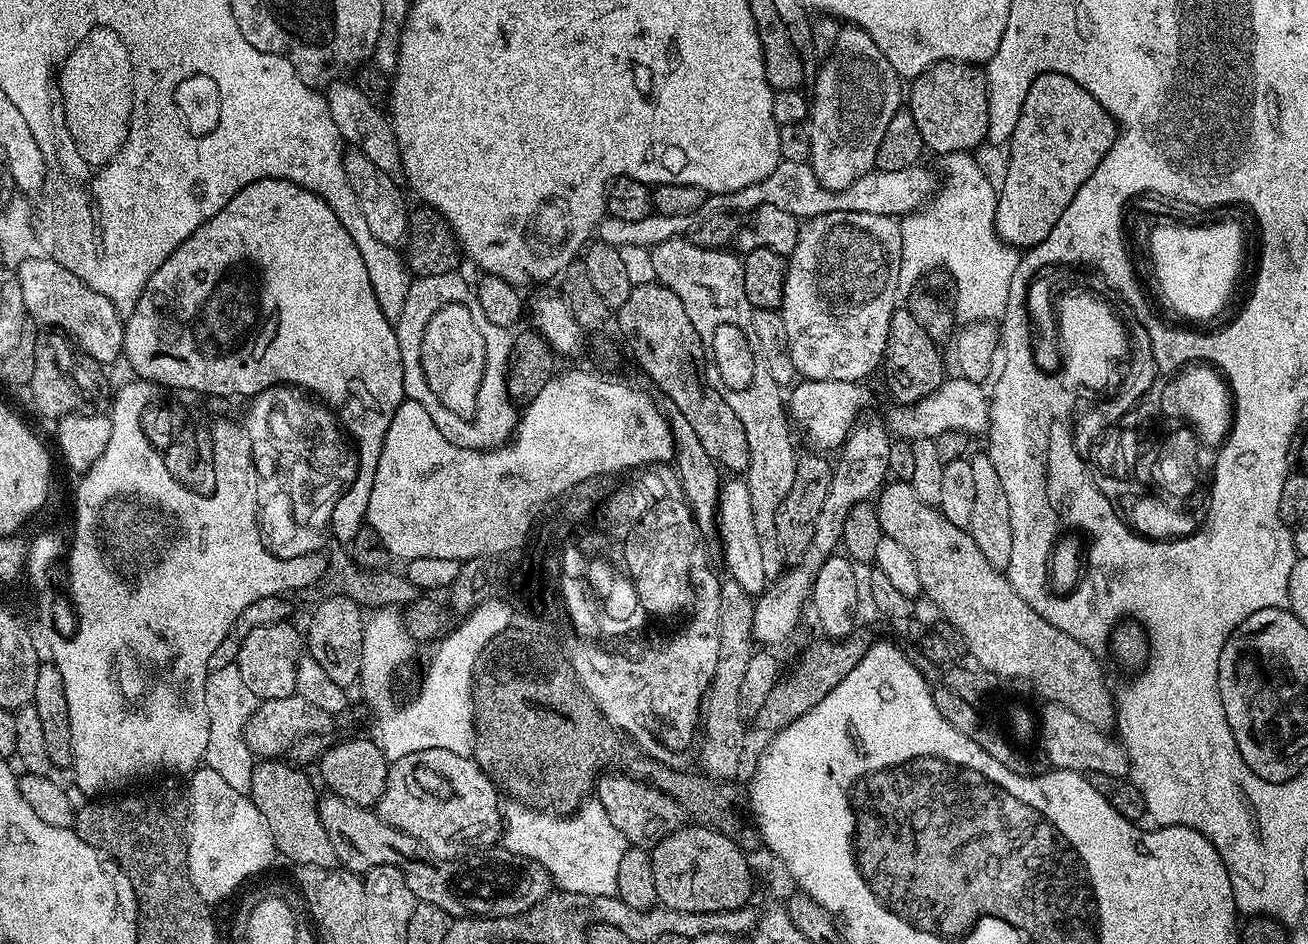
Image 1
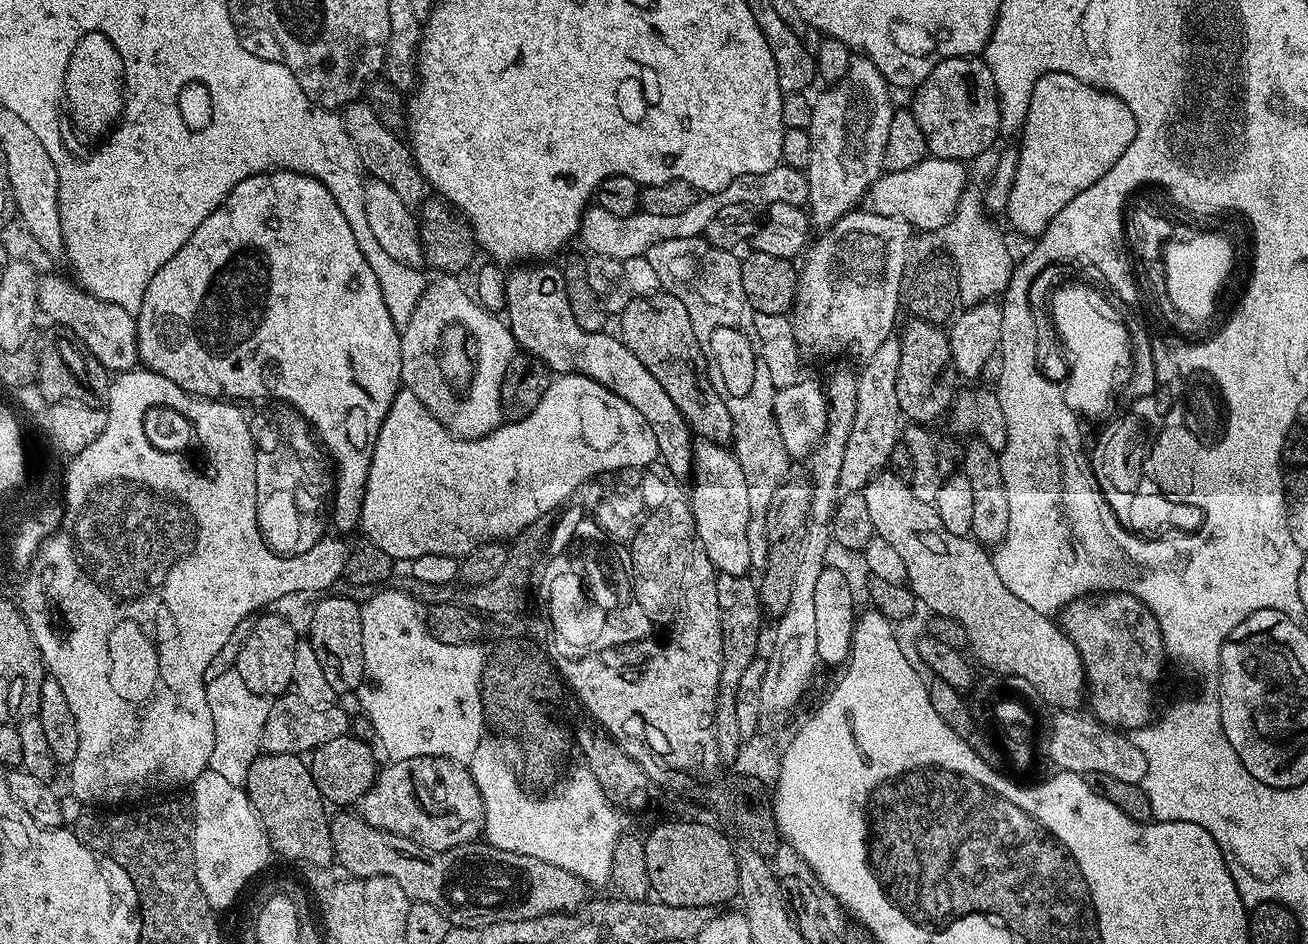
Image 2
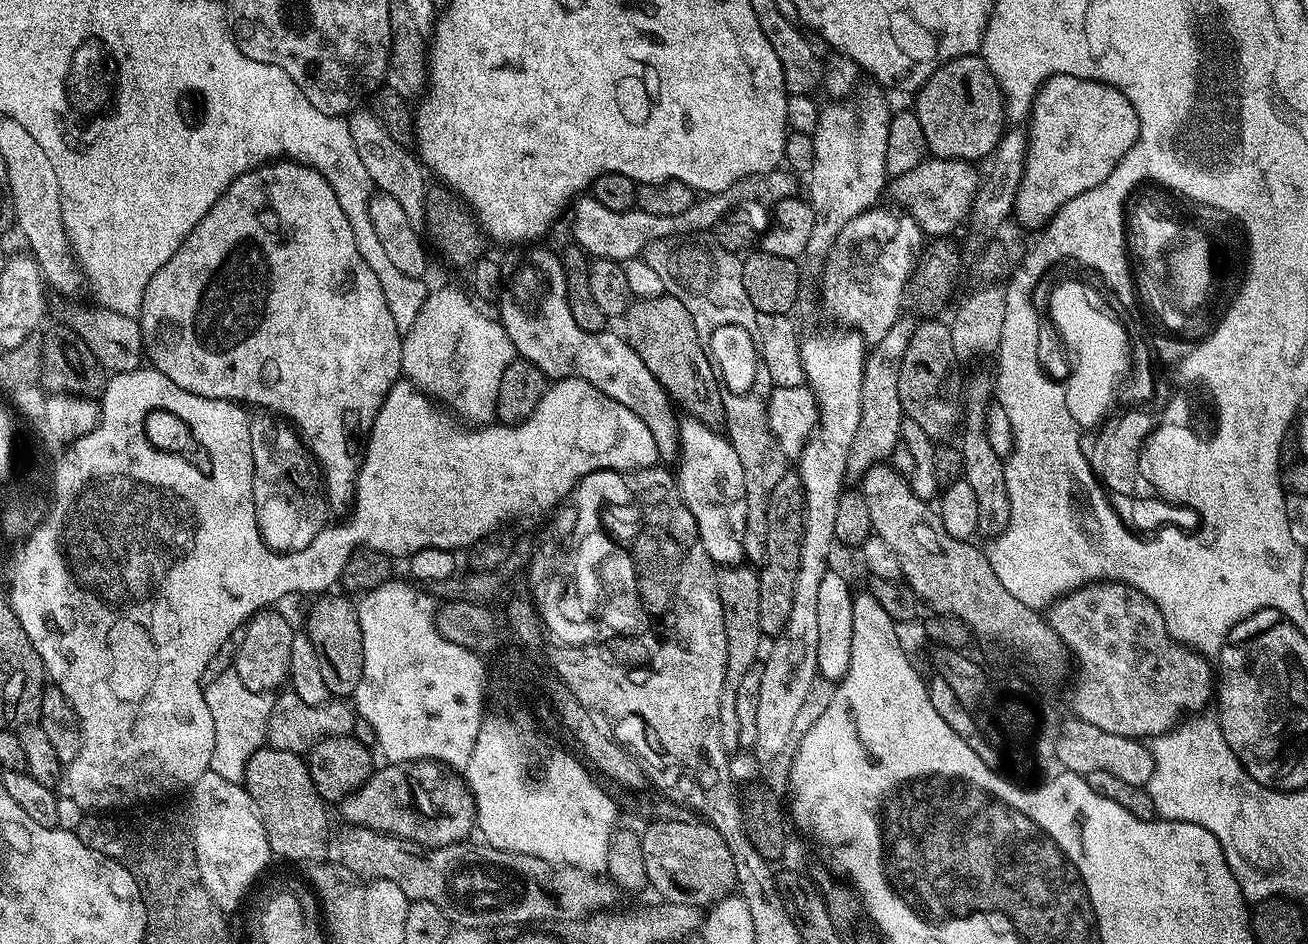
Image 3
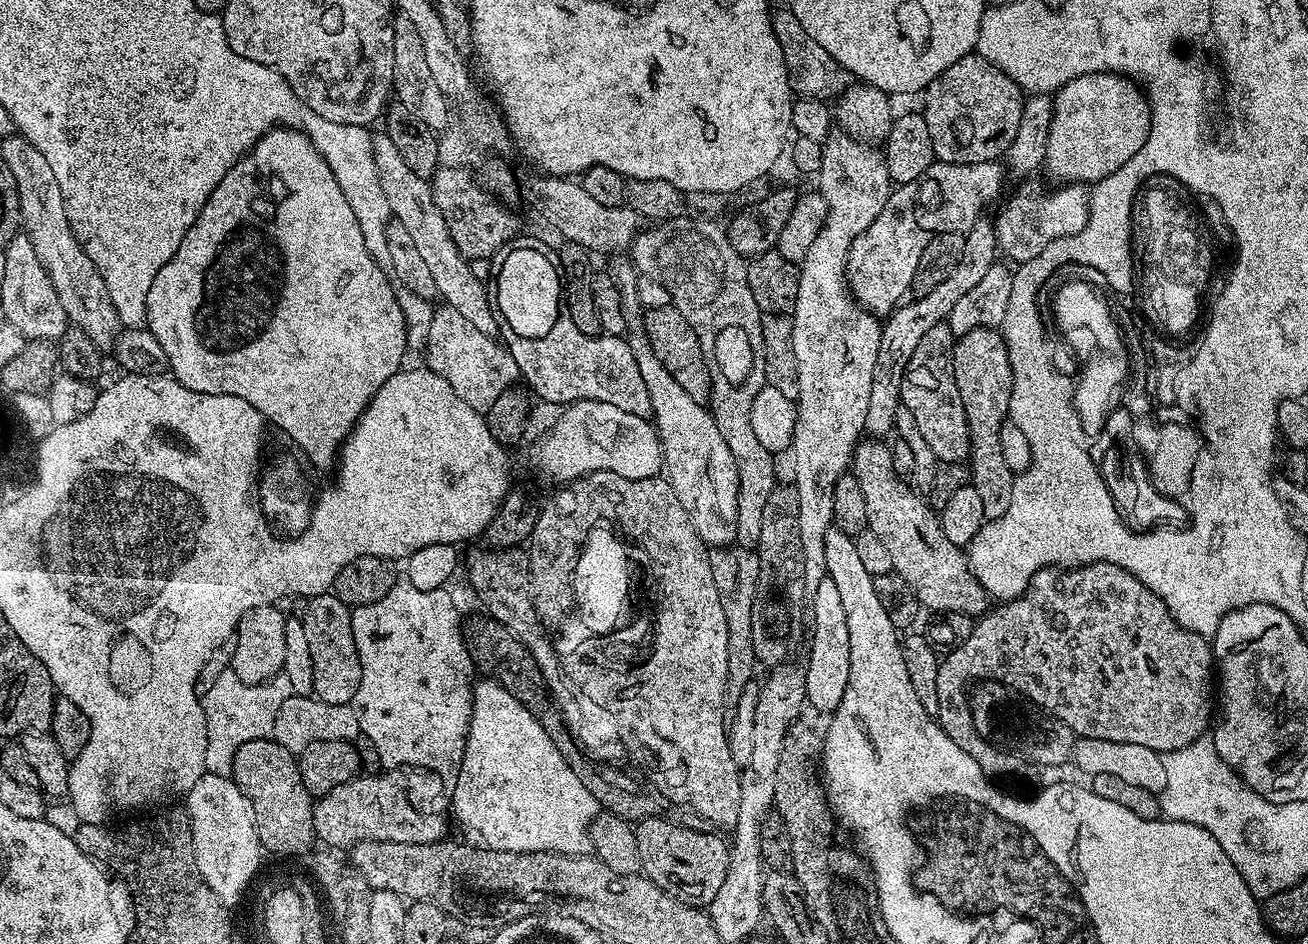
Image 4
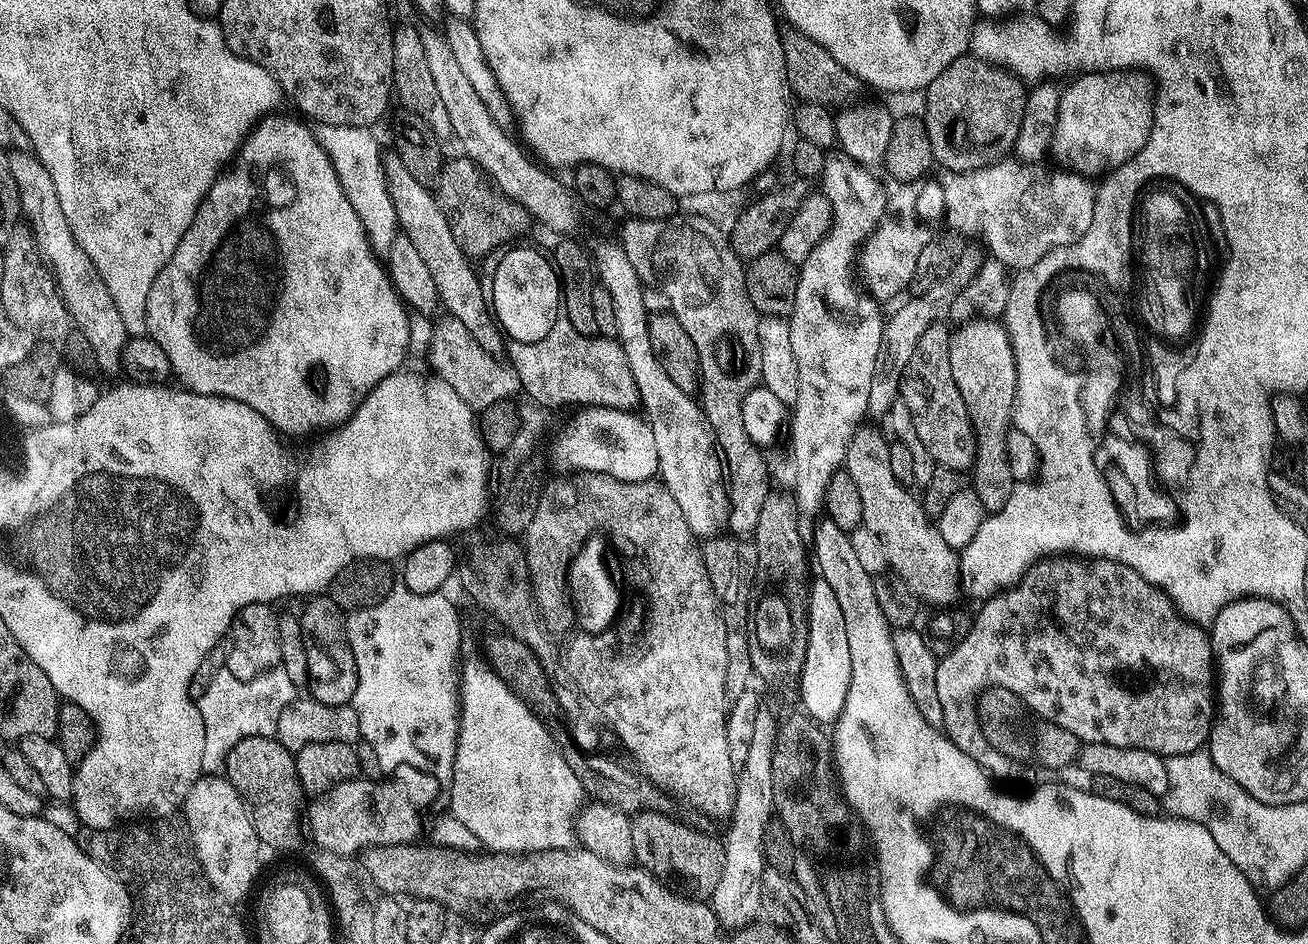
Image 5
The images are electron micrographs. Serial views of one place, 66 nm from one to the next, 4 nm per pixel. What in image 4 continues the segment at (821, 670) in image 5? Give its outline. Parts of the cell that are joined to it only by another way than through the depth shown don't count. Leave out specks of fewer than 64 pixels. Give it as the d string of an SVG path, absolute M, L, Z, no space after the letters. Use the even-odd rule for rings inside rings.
M824 577L812 593L812 642L806 663L807 701L818 710L835 711L845 693L850 670L850 636L846 623L846 610L834 580Z

